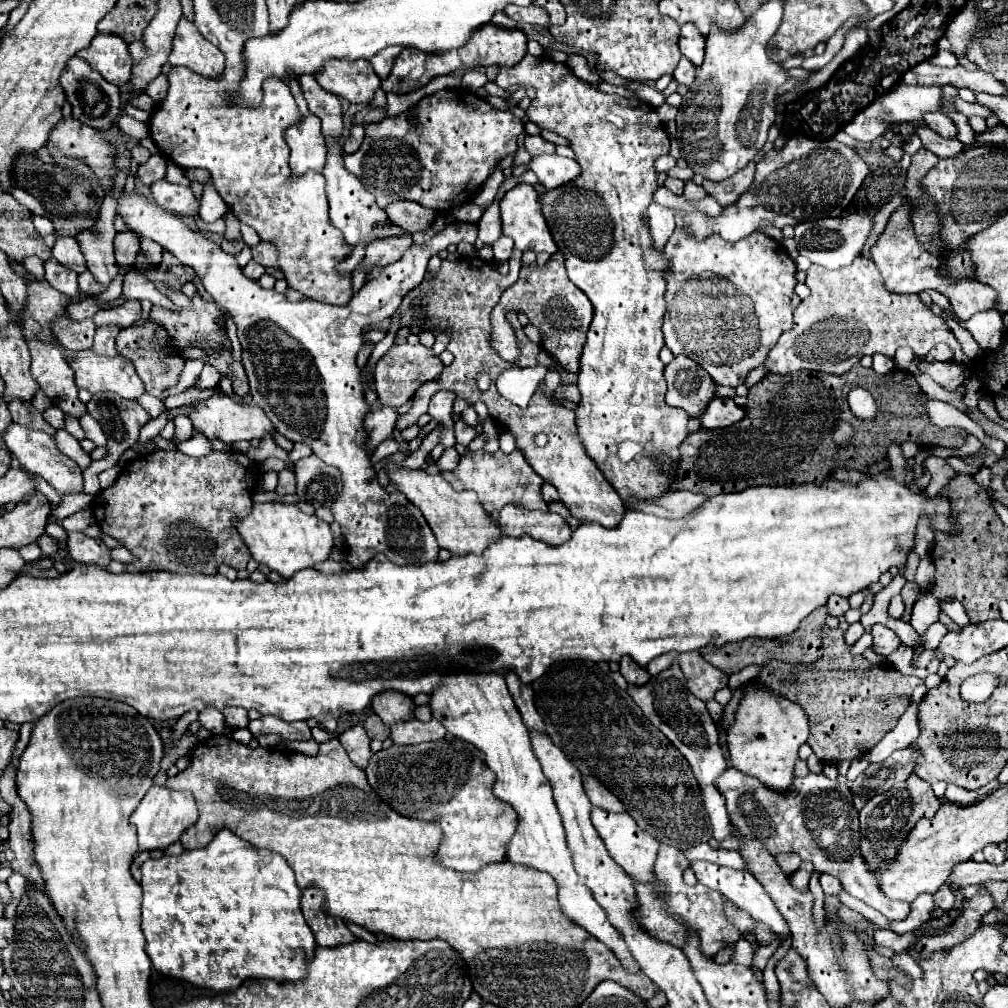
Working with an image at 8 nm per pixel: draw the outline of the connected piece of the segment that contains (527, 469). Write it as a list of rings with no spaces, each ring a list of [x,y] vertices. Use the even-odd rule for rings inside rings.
[[[467,450],[461,458],[455,470],[441,472],[441,476],[455,488],[455,490],[473,490],[477,492],[483,508],[487,512],[499,512],[507,504],[515,504],[527,510],[547,510],[543,498],[541,498],[541,486],[543,480],[537,472],[533,472],[531,464],[525,460],[521,450],[515,450],[511,454],[505,454],[501,450],[497,452],[471,452]]]

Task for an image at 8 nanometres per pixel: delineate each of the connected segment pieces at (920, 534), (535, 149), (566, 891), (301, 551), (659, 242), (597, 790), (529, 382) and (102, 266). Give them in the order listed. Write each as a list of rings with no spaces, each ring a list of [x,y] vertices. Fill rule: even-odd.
[[[923,517],[917,526],[914,551],[920,558],[924,558],[929,555],[929,550],[933,547],[933,542],[934,532],[929,528],[927,518]]]
[[[525,136],[525,148],[531,156],[537,156],[537,154],[553,154],[555,152],[555,144],[547,142],[543,136]]]
[[[447,672],[445,680],[433,690],[429,702],[433,718],[437,718],[449,734],[461,738],[485,752],[487,766],[497,774],[493,792],[503,802],[511,804],[519,814],[519,826],[515,836],[507,844],[507,860],[513,864],[525,864],[529,868],[551,874],[559,886],[559,904],[567,918],[585,928],[605,946],[613,948],[623,968],[631,974],[639,972],[637,962],[629,954],[623,938],[609,924],[601,906],[597,906],[593,894],[579,882],[579,876],[571,862],[571,852],[565,842],[565,830],[561,816],[553,802],[553,792],[543,776],[543,770],[533,754],[529,742],[529,730],[525,728],[513,698],[505,686],[505,678],[499,672]]]
[[[265,502],[253,504],[249,516],[235,518],[235,530],[239,532],[243,544],[249,548],[251,556],[269,566],[273,572],[279,572],[283,578],[293,576],[301,568],[311,568],[317,562],[329,558],[333,548],[333,536],[329,524],[317,516],[307,516],[295,504],[283,502]]]
[[[651,204],[649,206],[649,226],[651,226],[651,236],[655,242],[657,250],[663,250],[665,242],[669,240],[669,236],[675,230],[675,218],[673,218],[673,210],[659,206],[659,204]]]
[[[583,776],[583,788],[587,798],[593,806],[605,808],[607,812],[625,812],[623,804],[615,798],[613,792],[609,792],[601,782],[597,782],[593,776]]]
[[[539,364],[533,368],[509,368],[497,378],[497,390],[511,403],[526,408],[547,371],[548,368]]]
[[[105,196],[103,206],[101,206],[101,218],[95,224],[95,228],[91,232],[87,230],[87,232],[81,232],[75,236],[83,256],[87,260],[87,268],[105,286],[109,286],[111,280],[119,272],[119,268],[115,264],[115,256],[113,256],[113,238],[117,234],[117,230],[113,226],[115,208],[117,208],[115,196]]]

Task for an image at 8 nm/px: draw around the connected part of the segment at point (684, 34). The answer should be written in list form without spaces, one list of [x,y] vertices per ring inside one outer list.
[[[685,24],[681,28],[681,36],[679,36],[679,48],[681,54],[691,60],[695,66],[703,64],[703,50],[705,50],[705,38],[699,34],[695,24]]]

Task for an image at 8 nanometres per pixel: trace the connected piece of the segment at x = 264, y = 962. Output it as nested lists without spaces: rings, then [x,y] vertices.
[[[221,830],[215,834],[213,842],[207,848],[199,848],[199,850],[185,850],[179,856],[161,856],[161,858],[149,858],[143,866],[141,866],[141,886],[143,886],[143,922],[141,922],[141,930],[145,934],[145,950],[147,956],[153,962],[153,968],[157,972],[161,972],[163,976],[169,978],[179,978],[185,980],[193,986],[199,988],[209,988],[215,993],[233,992],[241,986],[243,980],[247,978],[275,978],[275,980],[299,980],[305,972],[305,956],[313,956],[315,950],[315,938],[311,928],[307,926],[303,914],[301,914],[301,890],[295,884],[295,874],[289,864],[285,862],[285,858],[281,858],[279,854],[265,850],[265,848],[255,848],[253,844],[241,840],[239,836],[235,836],[231,830]]]

